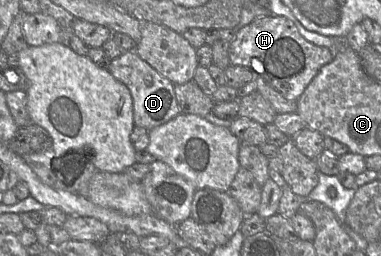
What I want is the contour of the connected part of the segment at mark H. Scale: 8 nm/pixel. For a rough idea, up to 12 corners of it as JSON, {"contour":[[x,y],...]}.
{"contour":[[286,17],[255,18],[230,43],[232,65],[298,101],[333,51]]}

